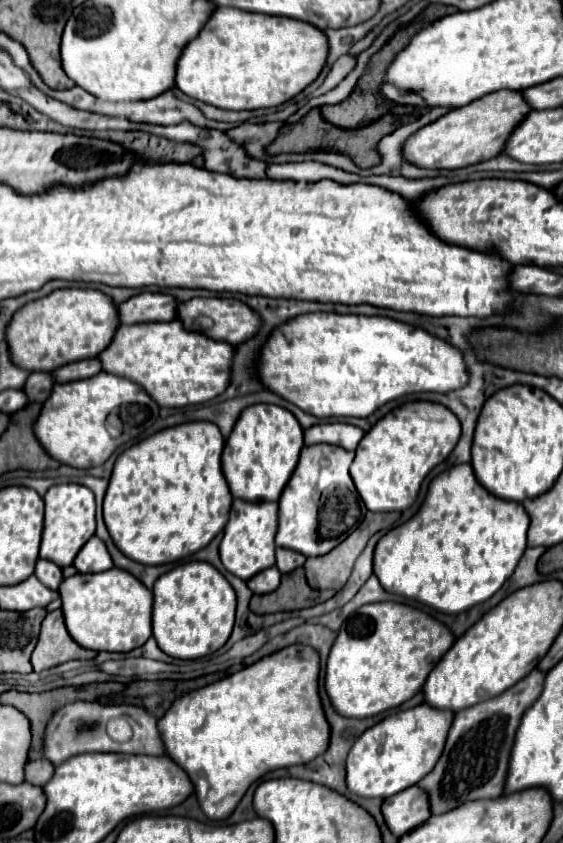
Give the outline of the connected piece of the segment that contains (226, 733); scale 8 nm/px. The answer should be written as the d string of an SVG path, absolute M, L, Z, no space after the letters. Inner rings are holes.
M293 644L259 662L219 680L205 688L193 690L177 698L171 708L157 720L161 742L167 756L175 760L193 780L201 810L211 820L225 820L233 814L235 806L247 792L247 788L263 774L289 768L295 764L307 764L315 756L327 750L329 724L325 720L319 692L319 656L311 646Z

